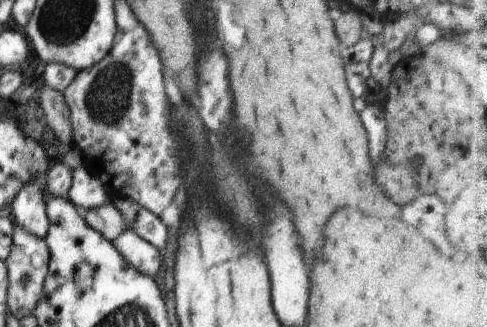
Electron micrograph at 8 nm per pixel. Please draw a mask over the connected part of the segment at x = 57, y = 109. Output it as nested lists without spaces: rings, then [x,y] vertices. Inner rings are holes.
[[[41,85],[38,89],[38,98],[48,127],[62,143],[73,147],[70,110],[64,94]]]

